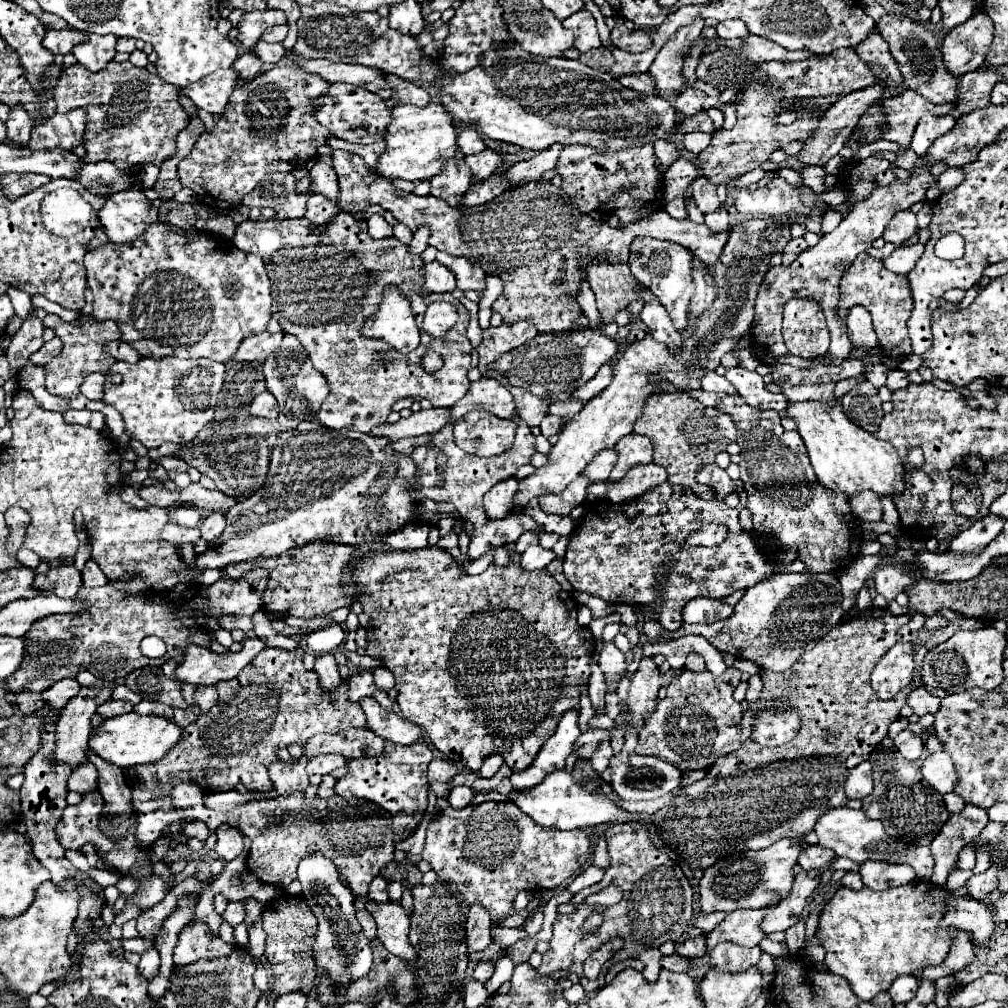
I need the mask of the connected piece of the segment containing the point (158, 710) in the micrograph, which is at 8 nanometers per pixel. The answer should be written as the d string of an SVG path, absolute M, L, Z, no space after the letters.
M140 701L134 711L138 715L162 715L162 717L168 717L172 719L172 709L166 707L164 703L158 703L158 701Z

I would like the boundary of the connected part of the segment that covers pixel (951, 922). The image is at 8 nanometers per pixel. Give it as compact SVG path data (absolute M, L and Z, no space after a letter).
M948 899L948 909L940 927L956 927L974 935L976 945L986 945L994 933L990 907L974 899Z

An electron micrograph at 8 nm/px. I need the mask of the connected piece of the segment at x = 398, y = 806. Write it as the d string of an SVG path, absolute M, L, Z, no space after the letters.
M386 741L384 753L380 757L360 757L350 759L348 773L338 779L336 795L342 797L362 797L378 803L394 817L394 839L404 841L420 823L426 809L426 767L432 761L432 749L426 741L414 745L400 745Z

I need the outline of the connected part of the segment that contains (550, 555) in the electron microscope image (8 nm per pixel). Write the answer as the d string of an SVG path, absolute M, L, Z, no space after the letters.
M532 545L528 547L524 553L522 553L522 567L526 567L528 571L534 571L534 569L544 569L550 561L554 559L554 551L550 549L544 549L540 545Z

